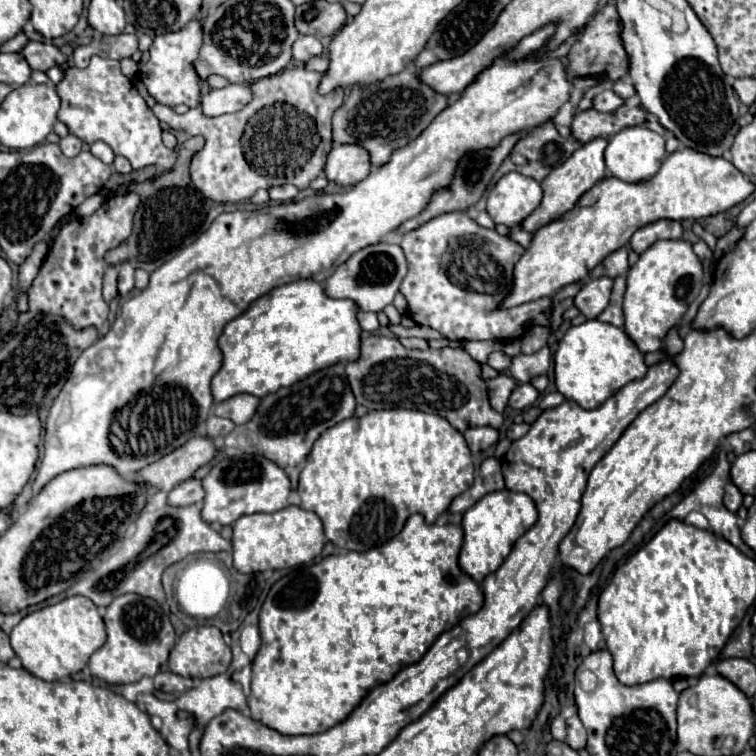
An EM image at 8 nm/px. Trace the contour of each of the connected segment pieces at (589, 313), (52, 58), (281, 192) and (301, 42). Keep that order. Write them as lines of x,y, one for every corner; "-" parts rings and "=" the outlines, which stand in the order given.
608,276
596,278
596,280
588,280
582,290
576,294
574,298
574,306
586,316
586,318
596,318
610,300
610,290
612,290
614,280
=
28,42
26,48
22,50
22,56
26,58
32,70
42,70
42,72
46,72
52,66
62,66
68,60
68,56
60,48
42,42
=
286,184
286,186
274,186
274,188
270,188
268,192
270,192
270,200
276,200
276,202
290,202
290,200
296,198
298,188
=
300,36
294,42
292,56
300,64
306,64
312,56
320,56
320,54
322,54
322,44
320,44
320,38
316,36

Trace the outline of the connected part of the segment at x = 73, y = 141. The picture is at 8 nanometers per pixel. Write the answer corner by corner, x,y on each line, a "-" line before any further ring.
68,134
68,136
64,136
64,138
60,140
60,150
62,150
62,154
68,156
68,158
78,156
78,154
82,152
82,146
84,146
84,142
78,140
78,138
72,136
72,134

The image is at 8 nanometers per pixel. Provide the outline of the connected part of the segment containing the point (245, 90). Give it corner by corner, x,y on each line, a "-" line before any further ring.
228,84
220,90
208,90
200,102
206,116
220,116
228,112
238,112
252,100
250,84

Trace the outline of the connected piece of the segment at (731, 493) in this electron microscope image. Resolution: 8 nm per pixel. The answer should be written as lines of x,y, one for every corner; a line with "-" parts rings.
728,482
726,484
726,494
724,494
724,506
730,510
730,512
738,512
738,508
742,506
742,492
732,484
732,482

